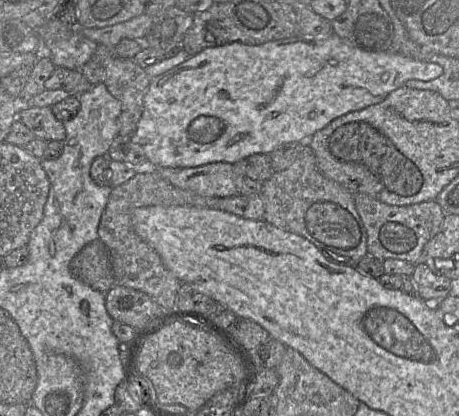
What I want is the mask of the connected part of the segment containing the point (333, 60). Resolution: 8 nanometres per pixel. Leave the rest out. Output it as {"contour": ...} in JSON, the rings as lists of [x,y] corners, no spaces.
{"contour":[[[333,33],[324,37],[297,36],[284,40],[270,41],[263,45],[230,43],[218,47],[211,47],[190,57],[173,69],[151,78],[149,88],[144,96],[143,112],[135,133],[132,135],[132,141],[142,147],[147,160],[155,168],[198,167],[211,162],[229,162],[234,164],[254,154],[270,154],[284,144],[308,143],[312,135],[336,118],[383,101],[388,94],[399,87],[406,86],[407,81],[411,79],[429,81],[439,77],[442,72],[443,68],[437,63],[422,62],[390,51],[365,51],[345,42]]]}

